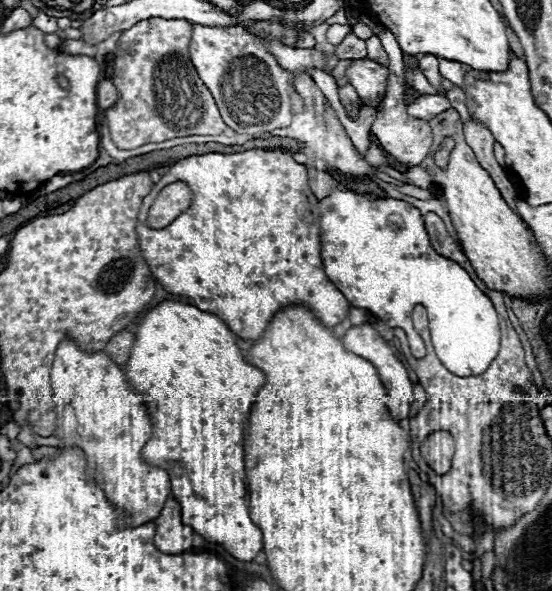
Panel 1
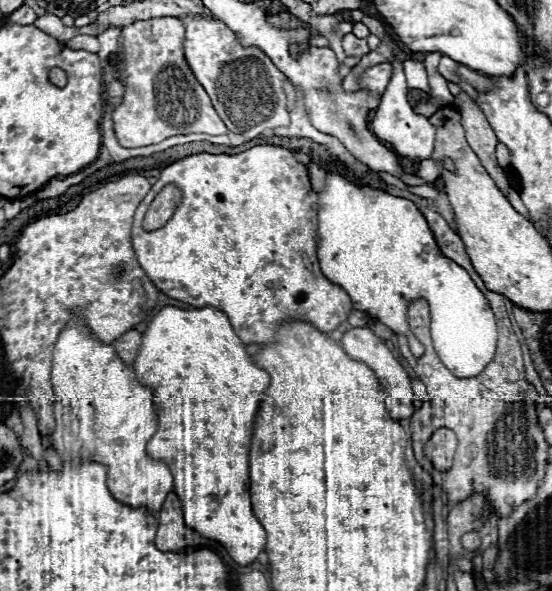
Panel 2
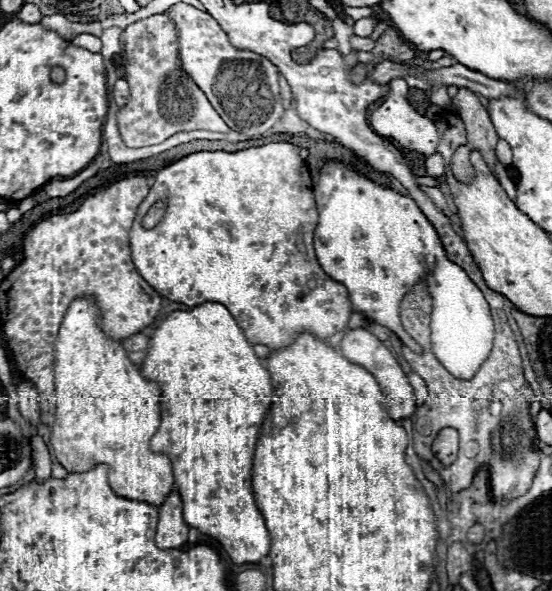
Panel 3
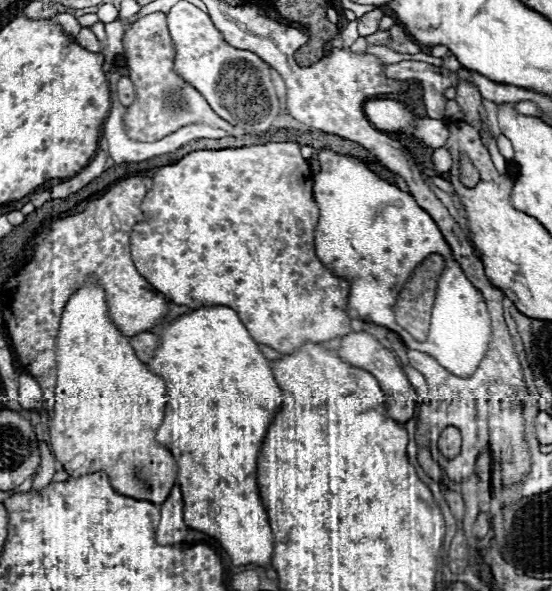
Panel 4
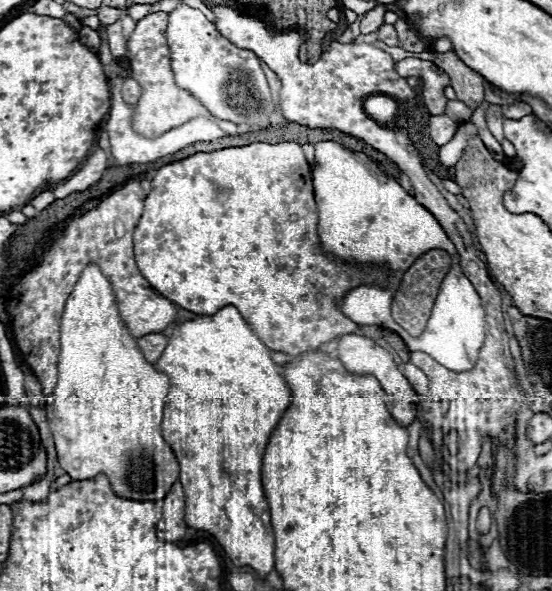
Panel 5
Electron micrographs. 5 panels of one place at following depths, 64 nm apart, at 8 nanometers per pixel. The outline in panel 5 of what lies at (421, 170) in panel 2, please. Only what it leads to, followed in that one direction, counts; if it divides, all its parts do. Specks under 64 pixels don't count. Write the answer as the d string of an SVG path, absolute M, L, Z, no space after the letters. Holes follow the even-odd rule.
M468 122L468 124L462 124L458 134L448 142L444 144L440 150L438 150L438 160L444 168L450 168L458 162L458 158L462 156L462 150L466 148L466 140L468 140L468 134L478 134L478 128Z

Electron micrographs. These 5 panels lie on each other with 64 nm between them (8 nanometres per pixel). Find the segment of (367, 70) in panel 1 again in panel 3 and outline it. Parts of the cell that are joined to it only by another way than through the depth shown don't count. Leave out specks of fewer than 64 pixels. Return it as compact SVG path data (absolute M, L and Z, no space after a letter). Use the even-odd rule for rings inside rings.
M384 60L384 62L376 64L376 68L374 68L374 72L370 74L370 78L372 78L372 82L376 82L376 84L388 84L390 80L394 80L394 78L398 78L398 76L406 76L406 74L408 74L408 68L406 68L404 64L394 64L394 62Z

